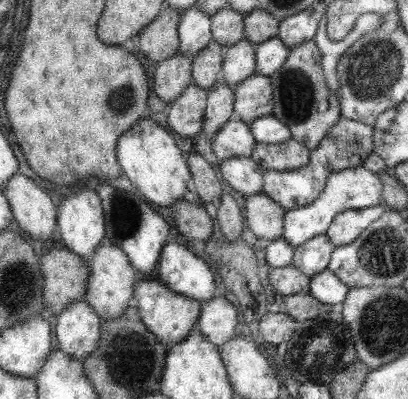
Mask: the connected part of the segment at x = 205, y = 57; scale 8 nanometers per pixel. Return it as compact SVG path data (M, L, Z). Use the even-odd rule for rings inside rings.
M214 39L198 51L198 54L191 57L193 60L193 79L194 85L209 92L210 87L214 86L216 72L220 70L220 62L225 48L220 48Z

